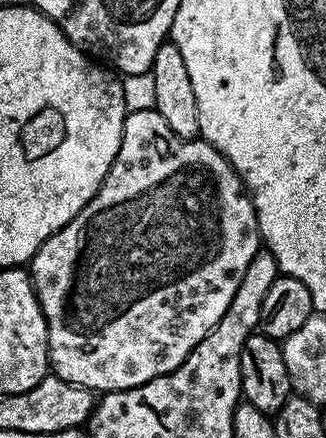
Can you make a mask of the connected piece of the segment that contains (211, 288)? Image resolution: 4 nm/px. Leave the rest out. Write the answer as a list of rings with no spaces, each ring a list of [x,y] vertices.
[[[155,109],[125,113],[118,156],[114,164],[110,164],[110,172],[106,172],[98,192],[84,205],[82,212],[74,216],[74,220],[70,220],[40,245],[30,263],[32,286],[36,290],[36,299],[40,302],[48,325],[48,360],[51,373],[70,384],[84,386],[93,392],[129,390],[170,373],[184,363],[192,349],[220,323],[222,316],[226,316],[226,308],[230,308],[230,300],[234,300],[234,292],[238,292],[238,284],[242,284],[242,276],[246,276],[246,267],[261,248],[260,229],[252,198],[238,172],[211,144],[200,138],[180,138],[170,132],[170,124],[166,124],[166,120],[162,120],[162,116]]]

